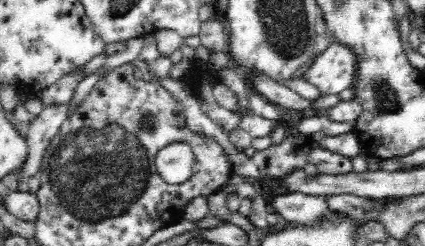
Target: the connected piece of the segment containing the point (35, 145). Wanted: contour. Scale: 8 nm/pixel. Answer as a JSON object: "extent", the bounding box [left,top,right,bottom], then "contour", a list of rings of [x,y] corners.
{"extent":[18,100,69,181],"contour":[[[69,100],[47,104],[27,127],[26,143],[28,144],[28,155],[26,169],[23,174],[18,174],[18,181],[24,177],[37,176],[43,162],[45,149],[49,146],[51,138],[59,132],[62,122],[69,116]]]}

